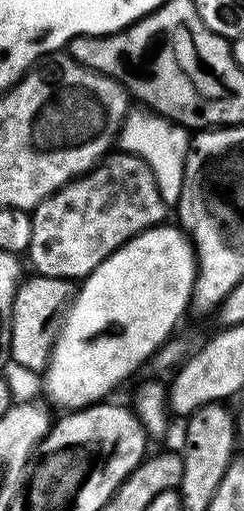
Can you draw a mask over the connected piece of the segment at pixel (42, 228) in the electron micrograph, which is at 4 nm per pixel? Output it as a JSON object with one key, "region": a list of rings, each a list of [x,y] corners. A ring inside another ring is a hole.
{"region":[[[110,152],[80,178],[73,179],[47,196],[31,211],[31,244],[27,259],[34,266],[32,269],[43,276],[83,280],[123,244],[140,239],[144,230],[162,225],[166,221],[165,213],[167,207],[163,196],[159,196],[155,172],[151,172],[151,168],[147,168],[147,164],[139,156]]]}

